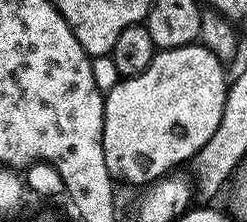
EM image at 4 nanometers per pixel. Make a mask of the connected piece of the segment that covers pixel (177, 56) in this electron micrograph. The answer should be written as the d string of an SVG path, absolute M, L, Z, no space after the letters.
M201 43L185 45L184 47L176 47L175 49L164 49L155 52L152 63L148 63L148 71L140 71L140 75L135 77L123 77L112 89L105 94L104 100L104 123L102 124L102 146L104 147L104 163L108 163L108 171L115 182L122 183L127 181L130 185L138 185L137 187L145 187L152 181L165 177L167 173L177 170L181 161L189 162L197 157L198 153L204 147L204 143L208 143L208 139L212 139L212 135L216 131L216 127L220 127L220 119L224 115L224 103L226 102L226 91L228 88L228 76L224 70L223 62L219 61L216 55L212 55L212 51L208 51Z

